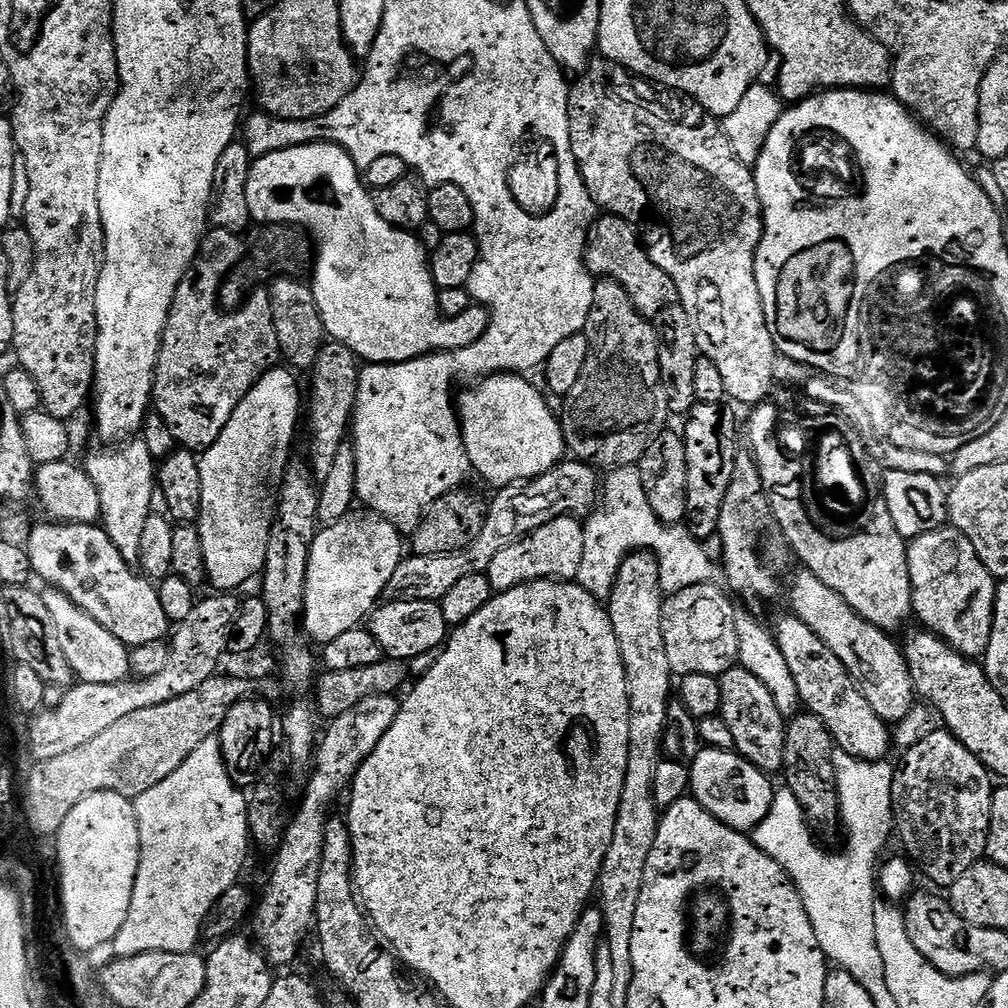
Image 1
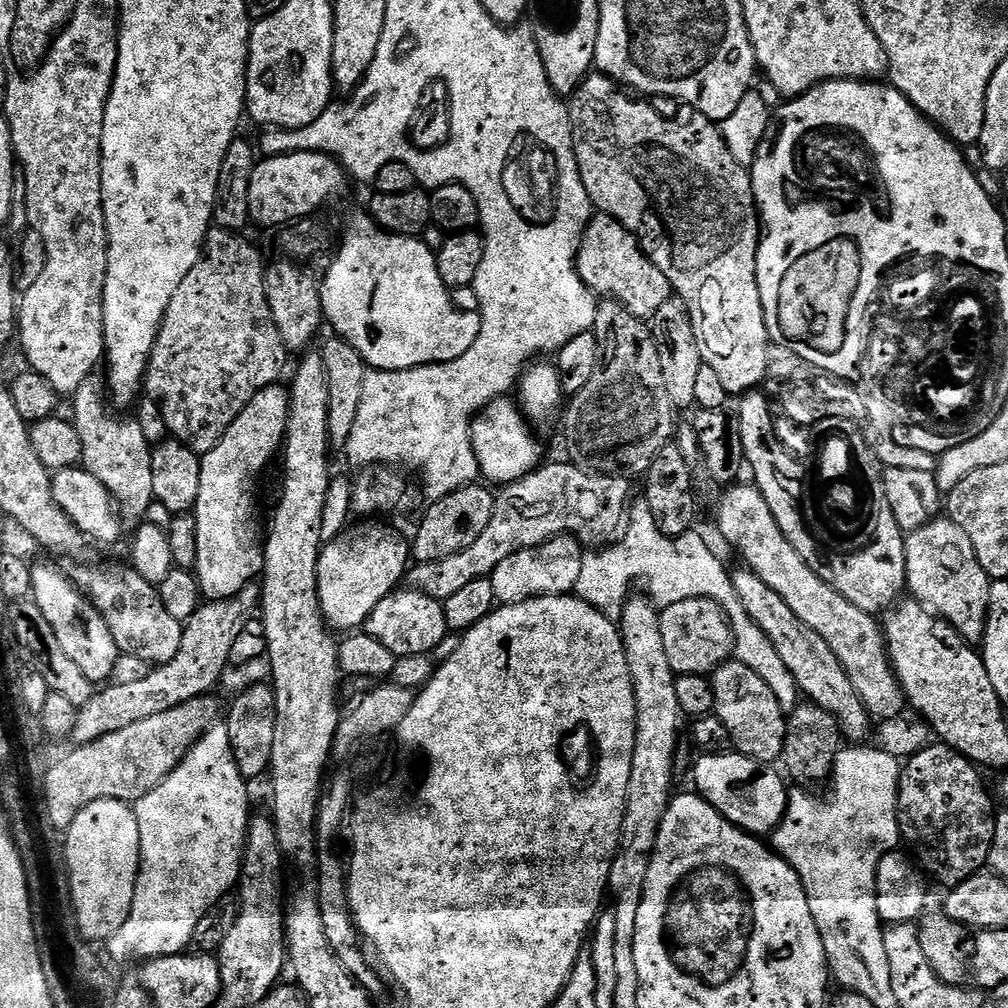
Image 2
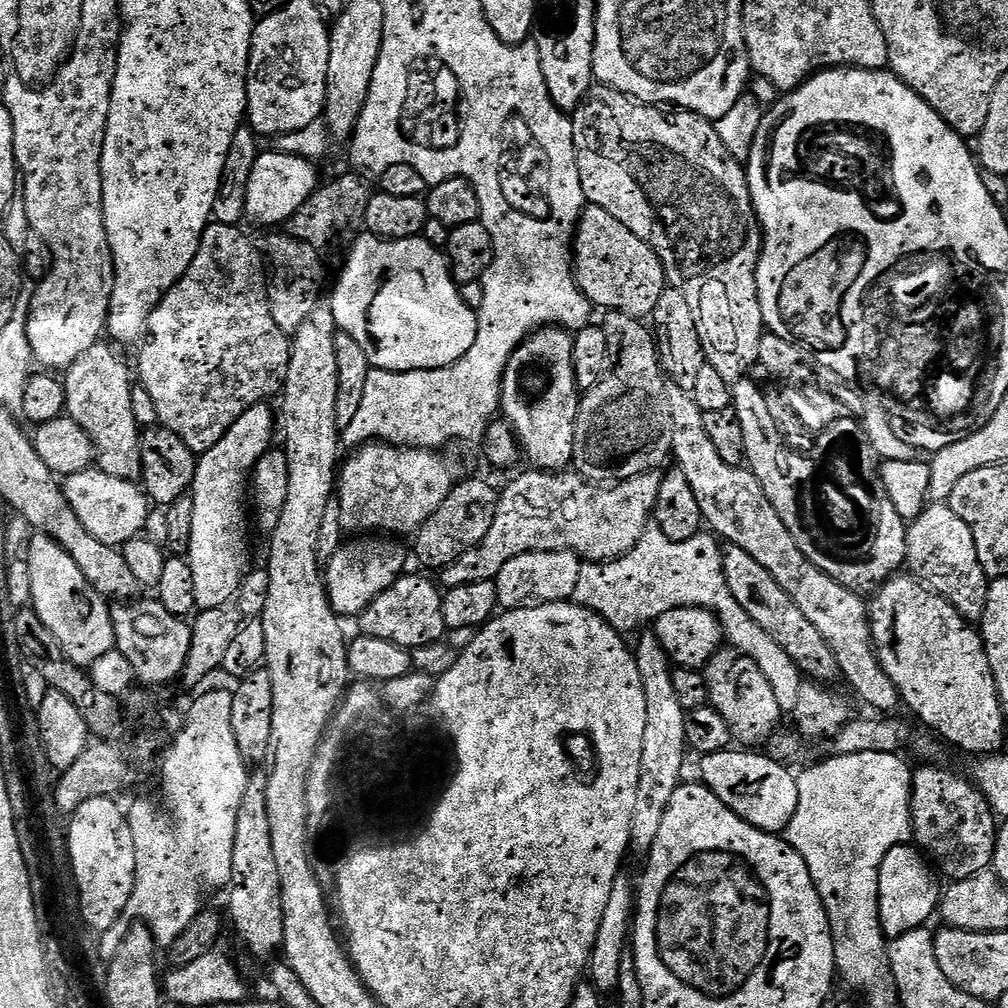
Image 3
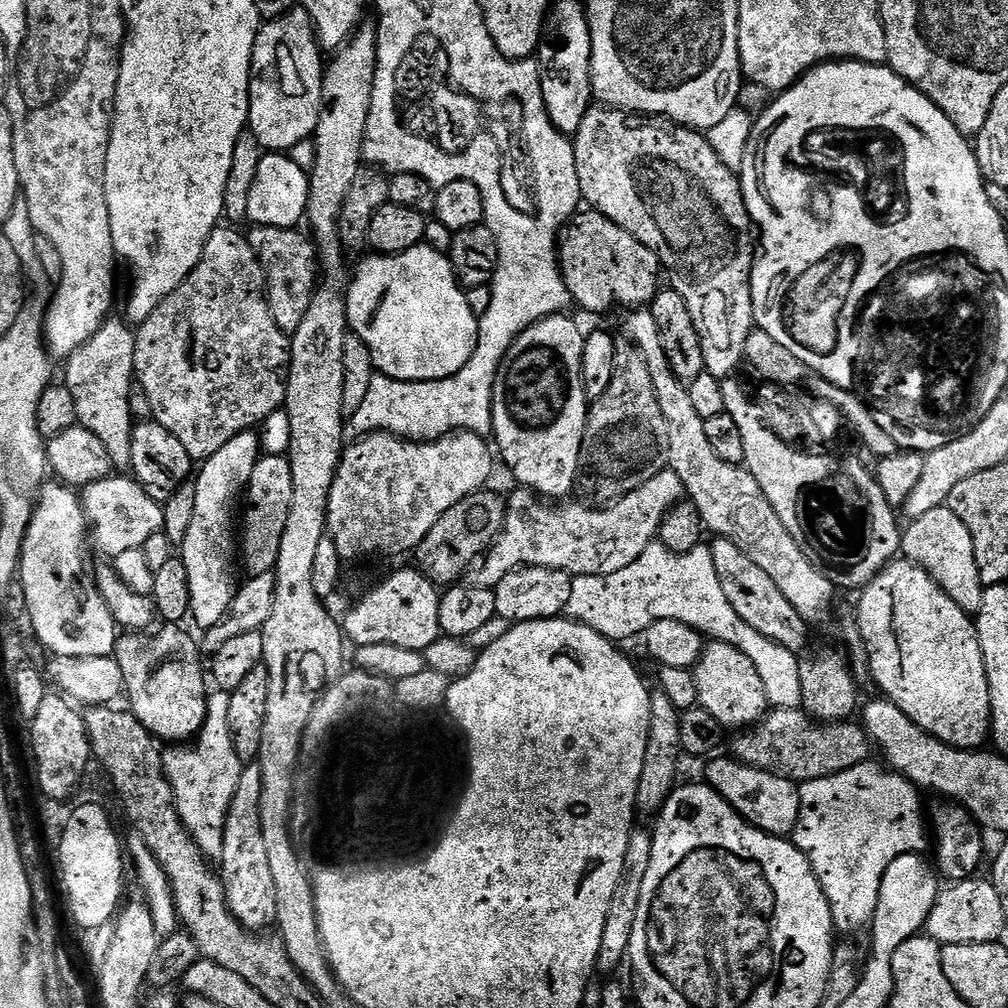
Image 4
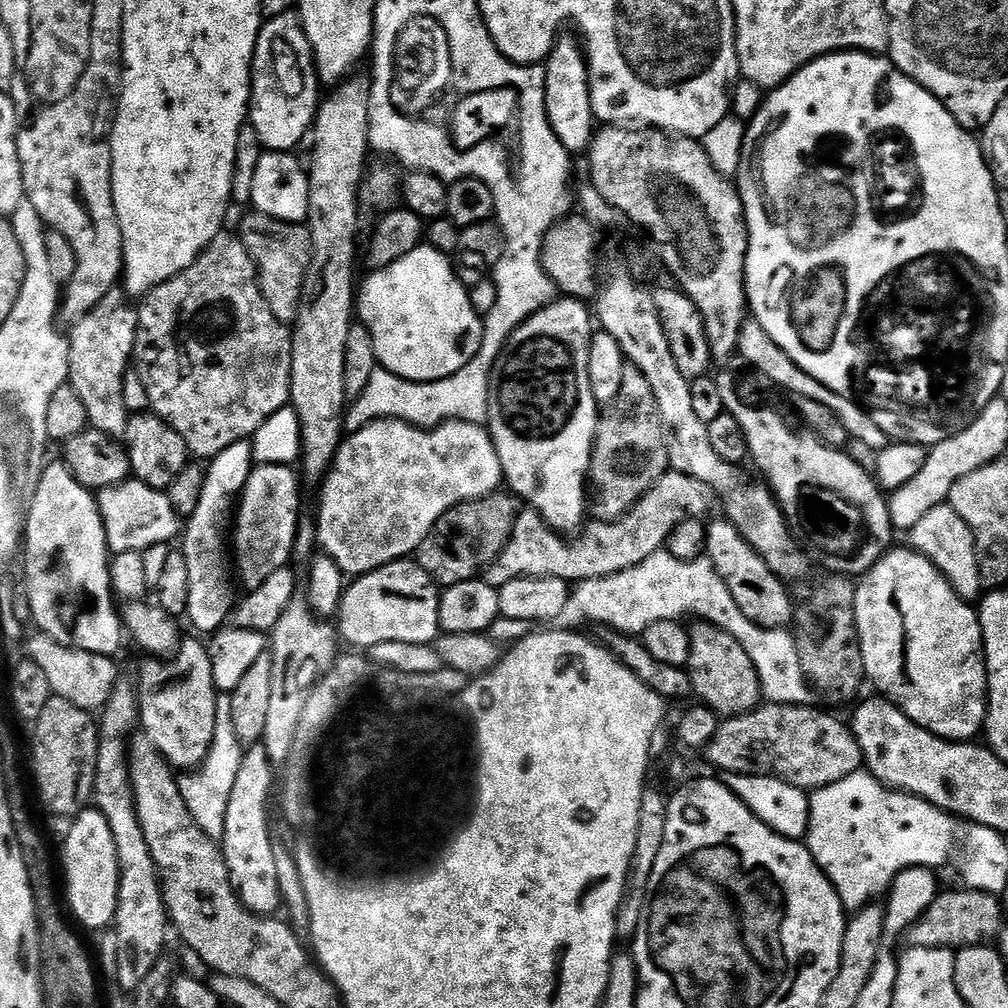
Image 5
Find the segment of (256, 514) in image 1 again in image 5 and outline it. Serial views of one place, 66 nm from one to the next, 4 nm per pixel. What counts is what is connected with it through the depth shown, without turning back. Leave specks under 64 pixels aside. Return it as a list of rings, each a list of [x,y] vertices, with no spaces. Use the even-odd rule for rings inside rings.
[[[243,440],[234,442],[234,446],[226,446],[222,454],[211,457],[209,464],[212,465],[207,465],[204,473],[202,498],[198,498],[198,506],[194,514],[187,517],[186,527],[182,532],[182,562],[186,570],[190,570],[190,602],[186,620],[200,632],[215,634],[229,623],[234,611],[234,576],[230,571],[230,525],[234,520],[238,497],[243,492],[254,467],[251,443]]]

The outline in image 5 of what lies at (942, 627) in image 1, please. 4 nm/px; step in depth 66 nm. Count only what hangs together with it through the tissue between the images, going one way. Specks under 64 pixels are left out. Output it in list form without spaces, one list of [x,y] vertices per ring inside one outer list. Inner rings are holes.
[[[947,503],[938,505],[918,526],[910,529],[911,547],[922,553],[949,582],[952,583],[956,593],[969,602],[976,602],[981,599],[982,585],[980,583],[980,567],[978,566],[978,554],[974,534],[966,522]]]

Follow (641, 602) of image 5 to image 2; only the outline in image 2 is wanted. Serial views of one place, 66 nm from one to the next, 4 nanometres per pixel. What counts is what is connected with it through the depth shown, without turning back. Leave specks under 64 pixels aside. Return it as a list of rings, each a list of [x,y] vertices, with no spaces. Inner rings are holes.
[[[647,501],[633,503],[628,514],[626,531],[619,537],[620,544],[613,543],[585,555],[575,595],[597,608],[603,616],[609,616],[613,622],[619,621],[624,613],[624,606],[633,591],[632,584],[639,580],[648,587],[646,592],[652,603],[661,609],[669,608],[674,602],[682,602],[691,596],[707,596],[728,615],[732,634],[736,637],[735,659],[750,666],[750,670],[754,670],[754,674],[758,674],[758,678],[762,678],[762,682],[770,686],[774,698],[778,698],[778,706],[782,706],[786,714],[793,712],[802,700],[800,687],[794,682],[794,674],[786,670],[786,662],[782,662],[770,638],[766,638],[766,634],[752,621],[750,614],[746,614],[746,606],[742,606],[738,590],[734,590],[730,568],[712,553],[711,546],[698,532],[693,530],[685,536],[675,538],[664,536],[658,530],[656,515],[650,510]]]

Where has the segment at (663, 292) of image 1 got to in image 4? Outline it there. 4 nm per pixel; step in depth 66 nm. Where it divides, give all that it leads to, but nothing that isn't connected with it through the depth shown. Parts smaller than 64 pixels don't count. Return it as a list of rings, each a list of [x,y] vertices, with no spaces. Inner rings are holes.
[[[595,210],[577,211],[569,219],[566,235],[562,240],[562,271],[569,288],[572,289],[573,301],[577,305],[580,303],[588,312],[608,312],[615,304],[620,304],[623,300],[636,304],[632,306],[648,306],[662,290],[662,284],[660,284],[662,265],[656,251]]]

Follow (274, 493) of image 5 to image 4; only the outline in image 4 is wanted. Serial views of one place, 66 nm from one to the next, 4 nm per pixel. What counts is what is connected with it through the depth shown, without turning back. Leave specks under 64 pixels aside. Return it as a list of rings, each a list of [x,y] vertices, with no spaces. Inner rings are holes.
[[[261,455],[246,489],[247,500],[248,509],[244,512],[244,540],[242,536],[242,564],[243,567],[245,564],[249,568],[249,573],[266,574],[273,571],[278,562],[278,552],[282,550],[282,534],[286,534],[286,520],[290,518],[290,508],[294,502],[294,474],[287,455]]]

